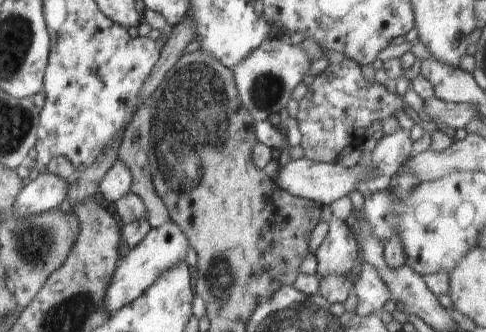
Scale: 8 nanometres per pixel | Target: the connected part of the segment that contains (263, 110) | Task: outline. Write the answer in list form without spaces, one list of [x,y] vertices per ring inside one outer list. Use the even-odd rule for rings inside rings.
[[[285,34],[286,37],[283,41],[276,35],[264,40],[254,51],[251,51],[248,57],[244,58],[242,62],[236,63],[231,69],[241,106],[249,111],[256,122],[264,121],[271,113],[279,113],[283,107],[286,107],[295,87],[302,80],[309,79],[308,70],[312,61],[308,59],[308,55],[301,48],[301,45],[292,45],[290,42],[291,34]]]

